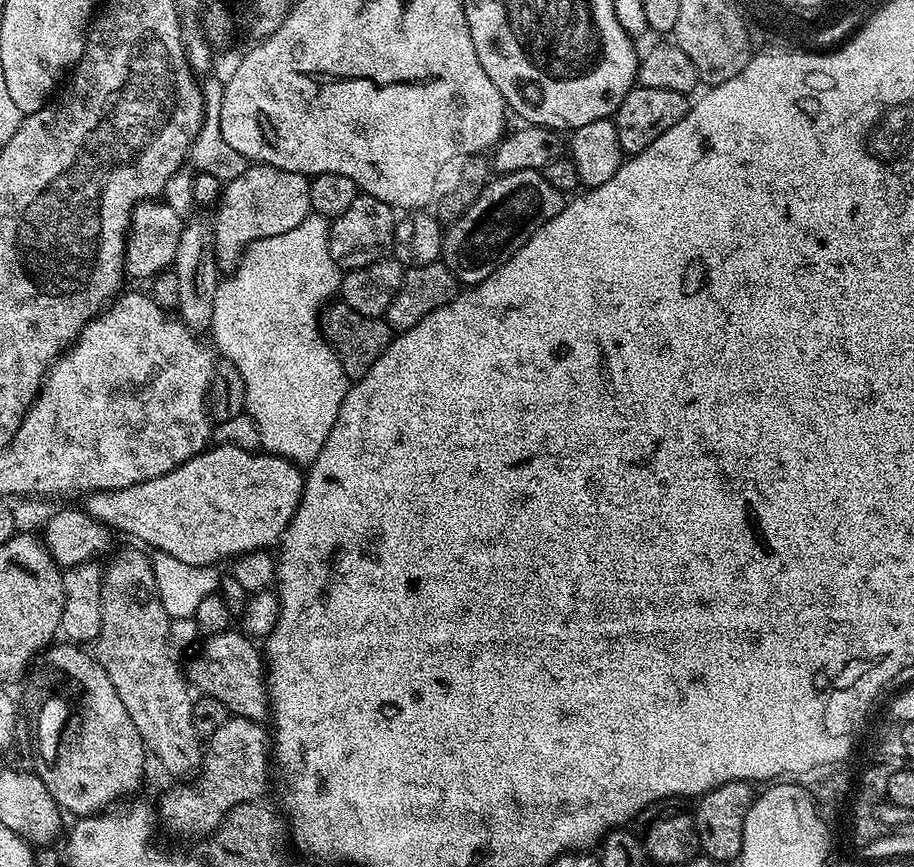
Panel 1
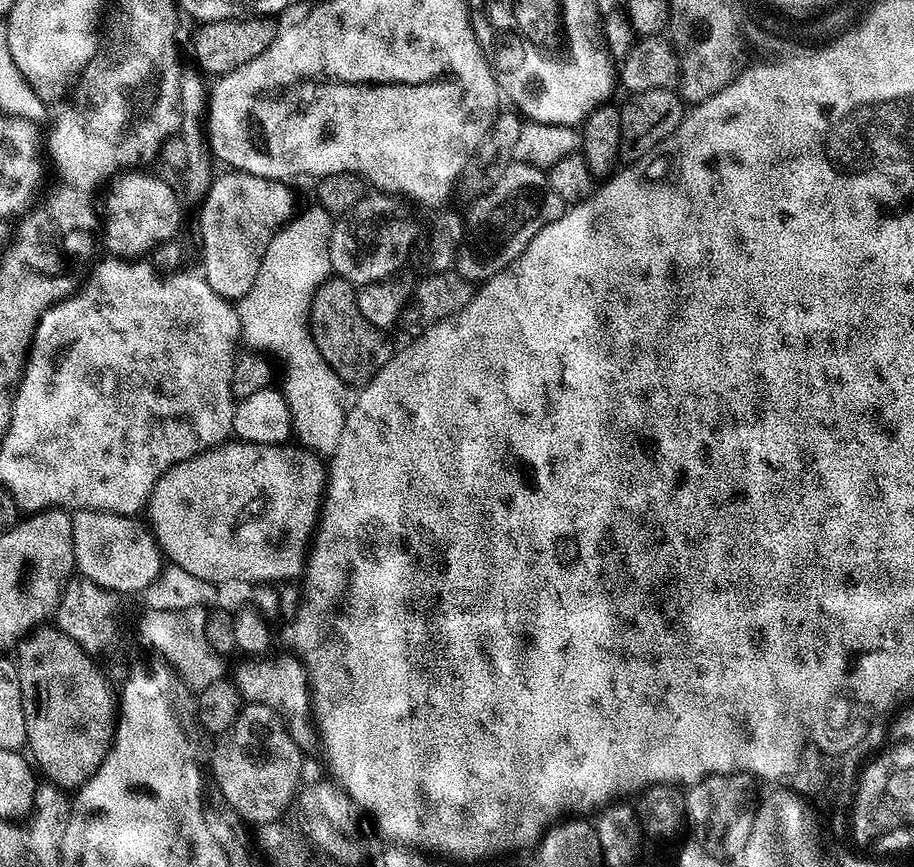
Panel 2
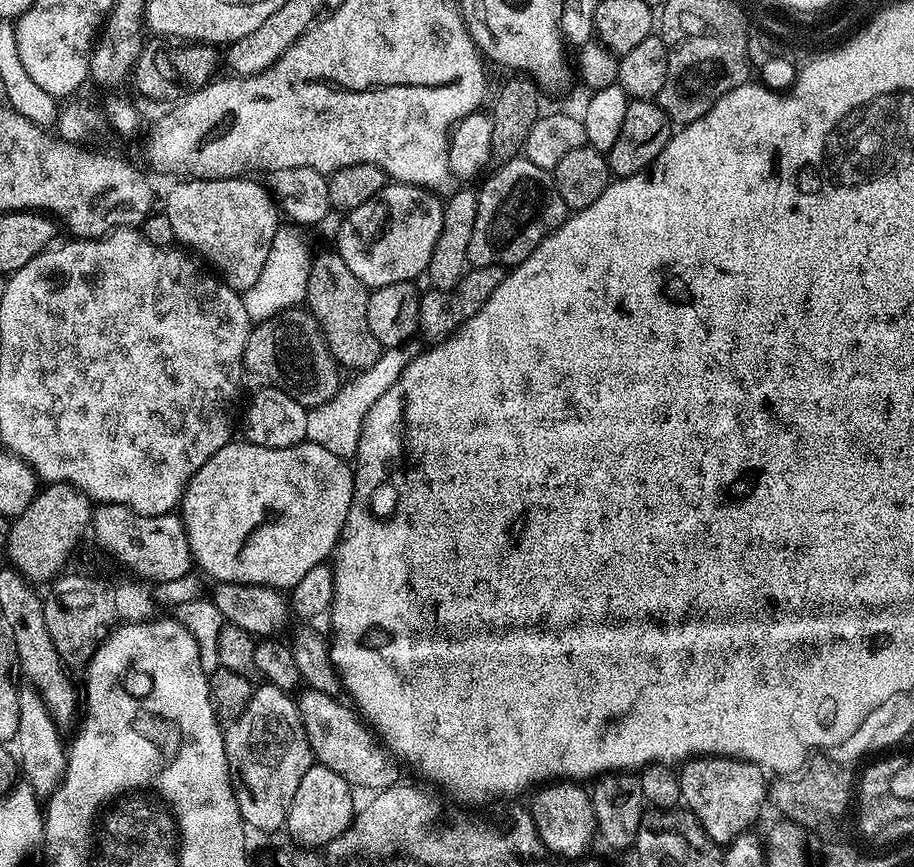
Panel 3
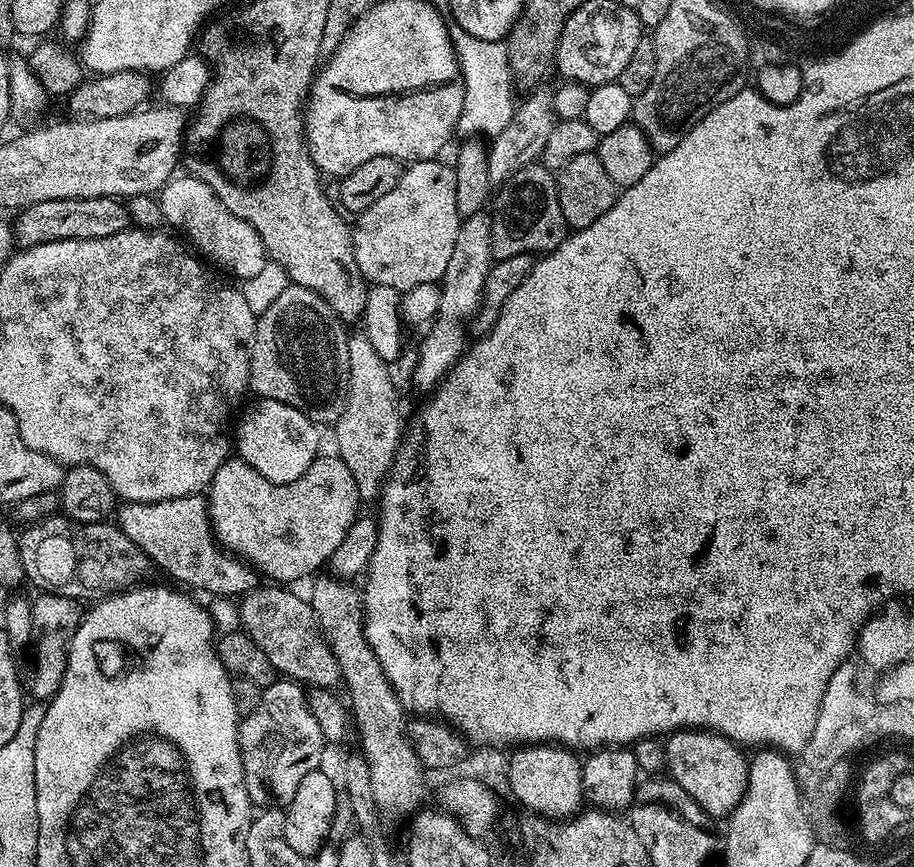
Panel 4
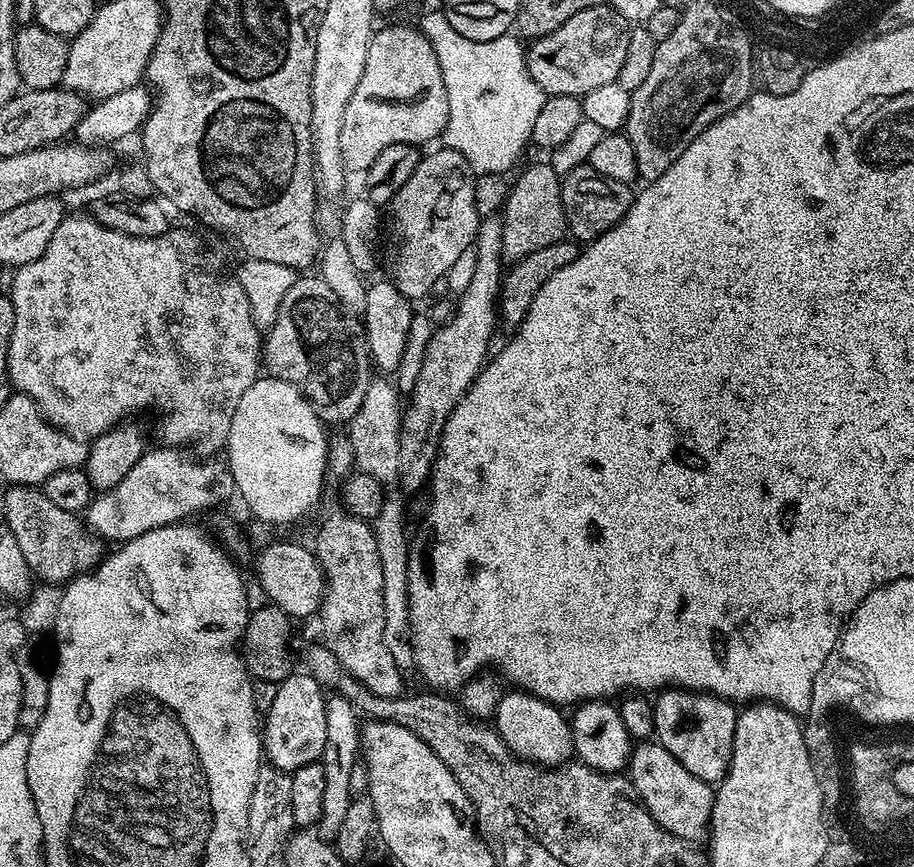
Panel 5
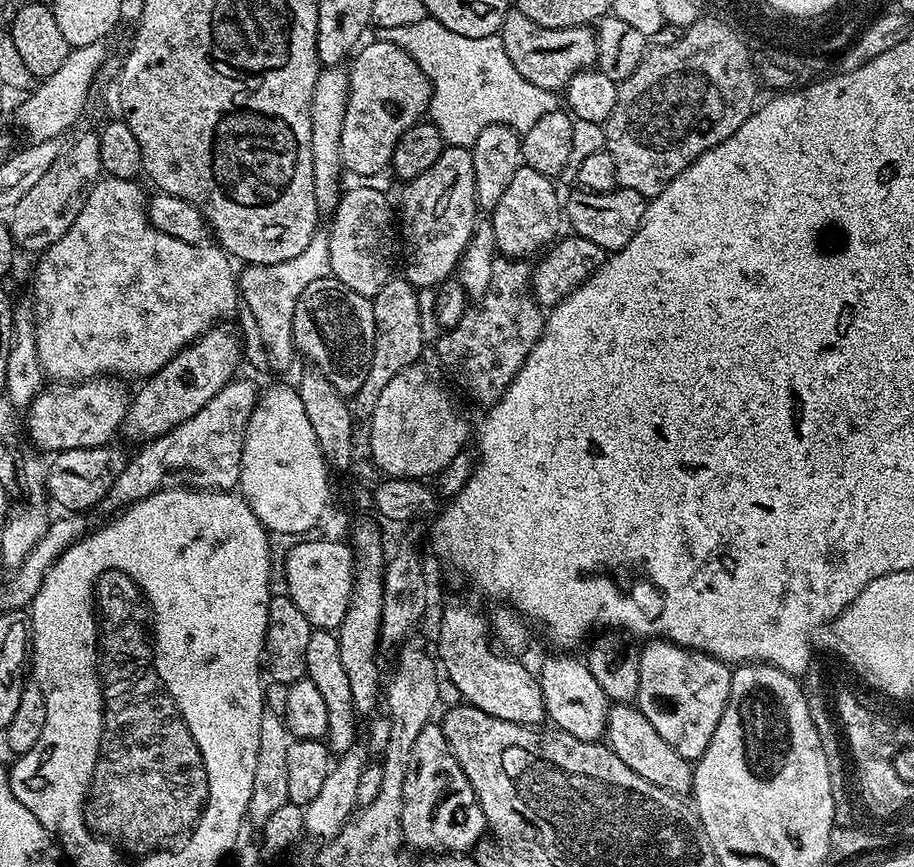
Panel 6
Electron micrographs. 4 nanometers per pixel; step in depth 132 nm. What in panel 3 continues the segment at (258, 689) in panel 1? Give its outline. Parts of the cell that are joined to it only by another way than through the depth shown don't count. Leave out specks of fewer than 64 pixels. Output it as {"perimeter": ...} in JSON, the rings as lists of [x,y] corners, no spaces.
{"perimeter":[[[309,688],[303,692],[305,693],[301,697],[299,695],[297,708],[302,718],[303,728],[306,730],[307,741],[310,742],[313,759],[317,763],[338,773],[352,787],[357,789],[364,788],[370,790],[369,792],[388,789],[401,781],[400,767],[402,766],[396,754],[379,741],[373,731],[357,716],[357,713],[349,705],[346,705],[346,707],[340,703],[342,701],[337,700],[335,697]]]}

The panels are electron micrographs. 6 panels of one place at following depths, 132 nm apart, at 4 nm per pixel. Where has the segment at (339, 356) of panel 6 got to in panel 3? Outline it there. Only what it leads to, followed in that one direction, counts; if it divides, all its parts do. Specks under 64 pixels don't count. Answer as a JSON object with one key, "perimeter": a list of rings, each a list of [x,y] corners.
{"perimeter":[[[293,306],[274,314],[268,320],[261,320],[253,327],[246,342],[244,351],[244,371],[249,377],[261,376],[264,382],[276,382],[280,376],[280,363],[284,360],[284,383],[282,389],[302,407],[309,410],[322,406],[333,399],[342,383],[342,369],[336,363],[334,354],[330,354],[330,346],[320,329],[320,323],[314,319],[311,311],[304,306]]]}

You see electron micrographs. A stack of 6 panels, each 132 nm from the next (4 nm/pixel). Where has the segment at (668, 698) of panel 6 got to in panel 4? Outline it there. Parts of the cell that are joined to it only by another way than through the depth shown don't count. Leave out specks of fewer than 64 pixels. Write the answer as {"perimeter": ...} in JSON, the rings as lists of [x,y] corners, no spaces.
{"perimeter":[[[682,728],[671,733],[664,740],[664,749],[668,759],[666,768],[671,779],[676,780],[678,786],[682,786],[682,790],[686,790],[686,794],[690,794],[690,798],[694,798],[694,802],[698,802],[698,806],[702,806],[702,810],[708,813],[709,816],[713,818],[727,817],[742,802],[744,791],[748,785],[750,760],[747,755],[744,757],[740,753],[743,751],[738,747],[735,740],[728,740],[720,732],[703,728]]]}

